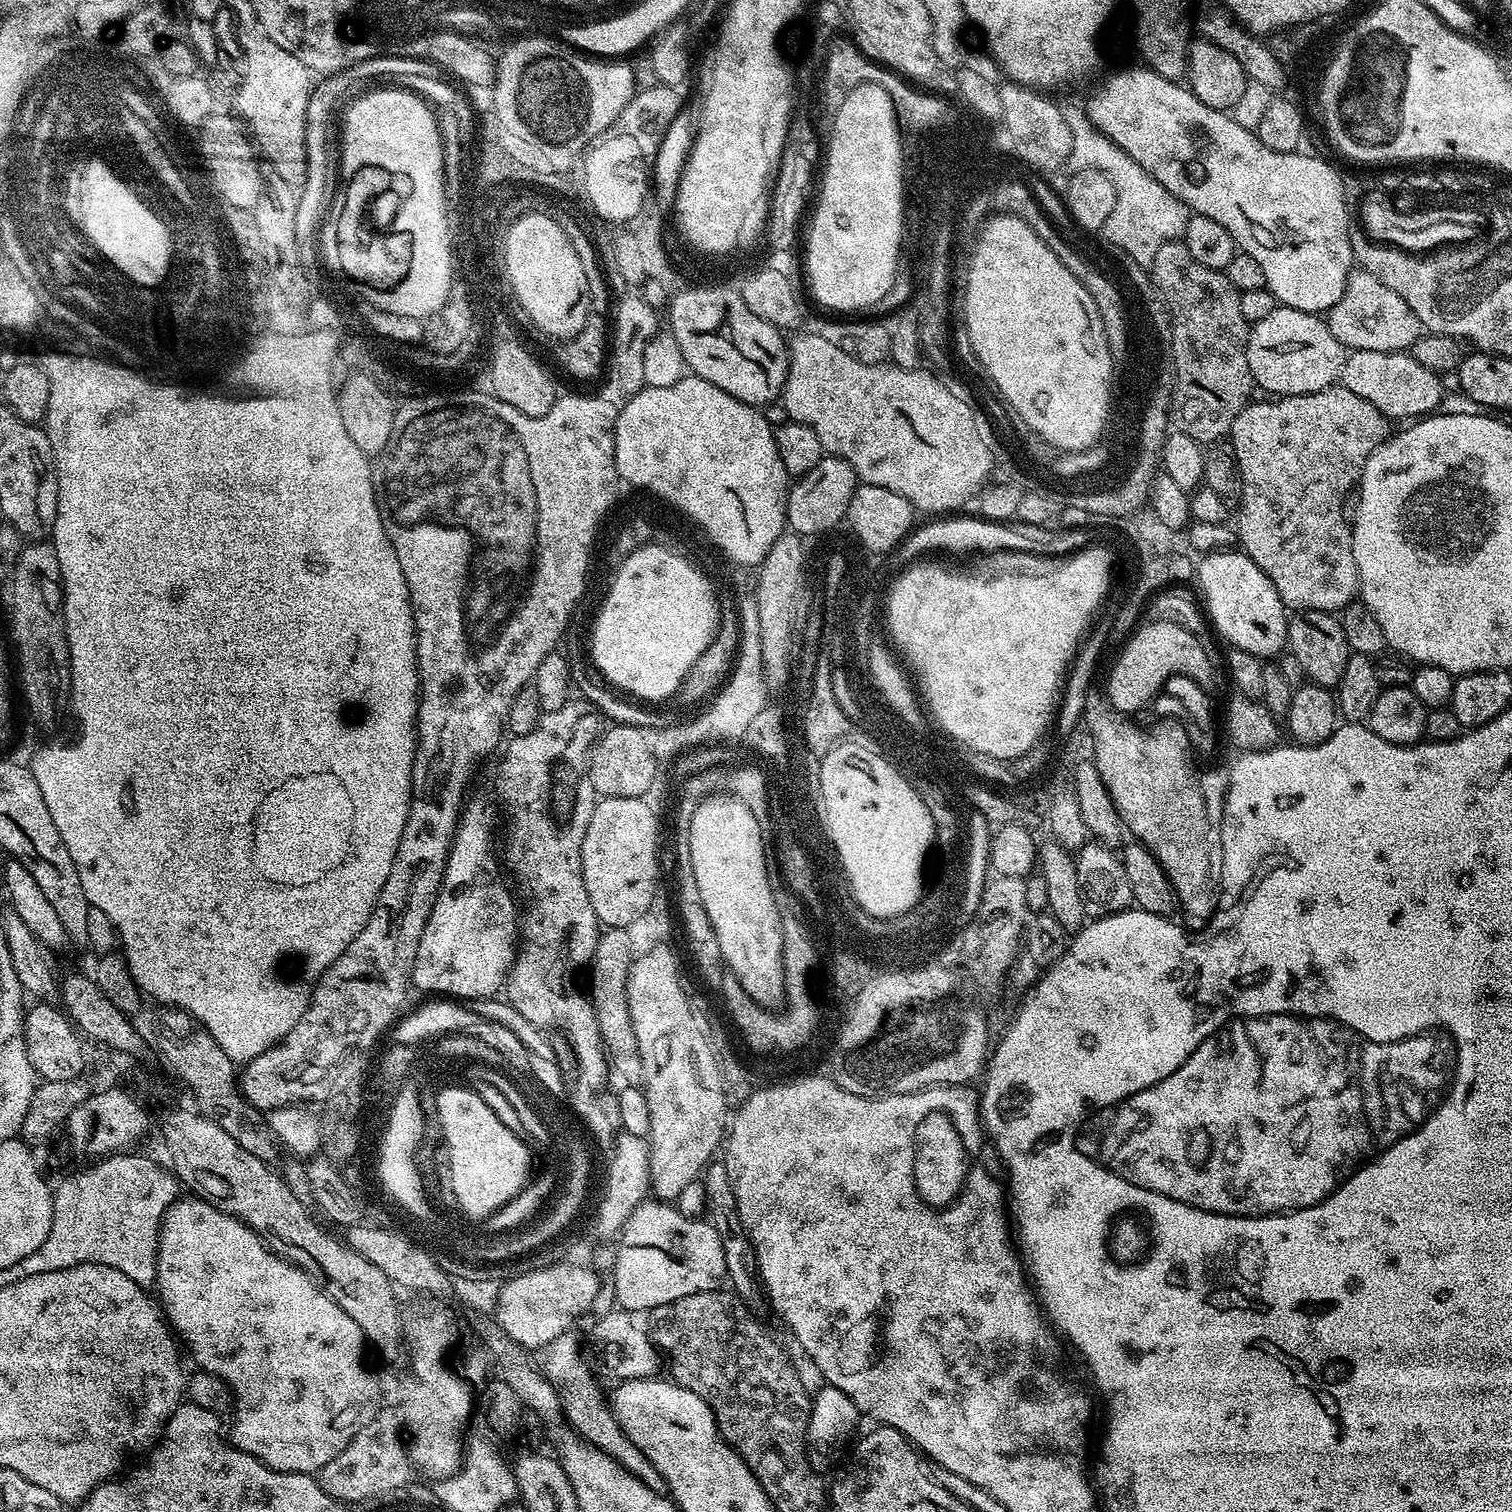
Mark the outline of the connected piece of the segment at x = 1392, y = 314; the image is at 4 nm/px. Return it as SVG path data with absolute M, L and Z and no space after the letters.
M1361 267L1348 273L1346 290L1342 290L1342 298L1338 298L1335 306L1326 313L1326 323L1330 334L1334 334L1345 349L1353 352L1402 352L1411 349L1422 336L1418 314L1414 314L1414 310L1410 310L1410 306L1406 306L1405 300L1394 294L1390 286L1378 282L1374 274Z

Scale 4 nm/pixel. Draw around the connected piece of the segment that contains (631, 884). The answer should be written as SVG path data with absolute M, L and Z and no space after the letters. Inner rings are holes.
M605 796L597 803L594 814L590 818L590 826L586 830L586 838L582 842L582 874L586 882L586 894L590 894L590 906L594 906L594 914L600 919L601 925L609 928L627 928L636 918L646 914L652 905L652 900L658 896L656 890L656 875L660 872L660 864L656 861L656 821L658 816L651 812L641 797L631 796L630 798L614 798Z

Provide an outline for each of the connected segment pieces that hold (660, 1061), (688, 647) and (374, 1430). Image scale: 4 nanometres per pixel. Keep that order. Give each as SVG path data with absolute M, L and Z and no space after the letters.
M655 946L647 951L641 951L633 959L632 969L628 975L628 1001L630 1002L630 1018L634 1022L634 1034L638 1038L638 1050L642 1054L642 1066L644 1067L644 1083L642 1087L646 1094L646 1106L650 1106L650 1130L646 1137L650 1154L650 1192L657 1200L675 1202L678 1194L682 1194L682 1189L688 1183L697 1180L704 1169L708 1167L710 1161L715 1157L712 1155L715 1152L717 1155L718 1149L726 1136L726 1113L729 1111L730 1105L724 1099L722 1084L719 1081L714 1081L714 1066L710 1066L710 1053L708 1053L707 1044L704 1043L703 1036L700 1036L700 1031L697 1031L695 1025L692 1024L692 1019L688 1016L687 1010L681 1008L683 996L680 994L679 985L675 984L679 979L675 973L678 969L678 963L672 957L671 950L662 947Z
M637 547L632 553L631 560L628 560L628 563L624 566L624 570L620 572L619 580L616 580L616 585L612 590L612 594L610 597L608 597L608 608L606 609L606 611L604 611L603 615L600 615L600 625L596 631L596 659L600 661L600 664L599 666L597 666L597 668L595 668L595 671L599 673L599 675L603 677L603 679L607 681L609 685L615 686L614 684L617 684L617 686L619 687L618 689L623 690L624 692L629 690L629 688L632 688L633 697L639 699L642 698L644 700L641 701L644 702L652 702L648 700L664 700L667 698L667 696L675 697L680 691L680 684L686 678L686 674L690 670L690 666L694 666L694 662L698 662L698 654L702 654L702 650L706 650L706 646L710 646L710 643L708 643L708 637L711 637L712 635L714 620L716 620L716 609L714 609L713 607L712 596L709 595L709 583L705 583L704 578L700 579L700 576L697 575L697 572L695 572L695 570L693 570L692 568L689 568L688 564L681 563L680 560L676 559L676 557L670 556L668 552L660 551L657 548L641 549L640 547Z
M378 1412L373 1416L368 1426L359 1431L357 1438L352 1440L350 1446L337 1458L332 1459L318 1473L320 1485L331 1497L339 1500L340 1503L350 1504L350 1502L360 1502L359 1504L376 1500L378 1496L397 1493L398 1488L409 1483L412 1473L411 1455L407 1448L402 1424L390 1412Z

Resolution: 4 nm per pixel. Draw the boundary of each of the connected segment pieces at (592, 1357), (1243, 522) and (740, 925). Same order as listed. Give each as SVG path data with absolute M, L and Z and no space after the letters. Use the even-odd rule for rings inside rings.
M615 1310L616 1312L608 1312L592 1329L588 1332L588 1337L583 1337L582 1351L584 1358L588 1362L588 1367L592 1369L597 1377L612 1380L611 1382L619 1382L622 1380L651 1380L659 1377L662 1372L662 1357L659 1348L652 1342L651 1335L647 1331L644 1332L636 1324L628 1324L630 1320L629 1313L623 1310Z
M1342 386L1323 388L1320 392L1307 392L1301 396L1282 396L1279 398L1264 398L1261 404L1249 402L1240 411L1238 418L1234 418L1234 426L1230 433L1230 443L1232 453L1236 455L1238 470L1242 478L1242 494L1238 511L1240 517L1234 521L1234 527L1238 537L1239 547L1256 563L1258 570L1274 582L1278 590L1278 598L1282 598L1285 609L1299 610L1302 612L1331 612L1339 613L1357 599L1360 586L1360 575L1358 566L1354 562L1354 550L1352 549L1352 530L1349 517L1344 517L1344 499L1348 496L1348 491L1355 489L1360 482L1360 476L1364 473L1366 462L1374 449L1383 444L1390 435L1390 421L1383 416L1366 398L1358 398L1358 394L1346 390Z
M717 794L715 796L707 796L698 810L695 810L689 828L689 846L690 858L693 862L694 878L696 879L696 892L700 896L700 901L704 907L704 915L706 917L707 927L710 929L711 935L714 937L714 944L720 947L720 956L728 963L727 971L740 981L742 990L746 994L750 994L750 998L754 998L760 1004L765 1006L776 1006L776 1003L783 1001L786 996L786 985L784 983L783 968L783 930L780 925L780 914L778 906L775 905L774 894L771 892L770 882L768 881L767 866L770 863L769 857L764 857L764 849L766 843L760 833L760 823L755 820L755 814L746 802L735 794Z

